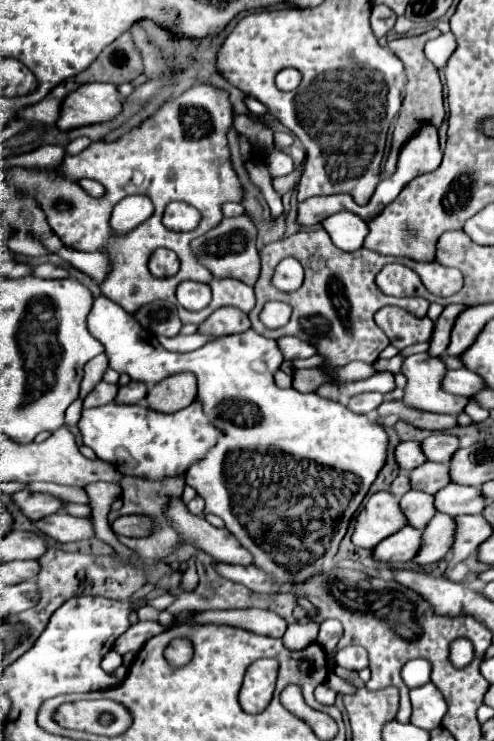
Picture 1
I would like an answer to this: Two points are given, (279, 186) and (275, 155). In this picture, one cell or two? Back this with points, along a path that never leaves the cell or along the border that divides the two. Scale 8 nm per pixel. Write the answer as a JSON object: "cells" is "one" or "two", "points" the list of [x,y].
{"cells":"two","points":[[271,178],[284,177],[288,174],[291,174],[295,170]]}

